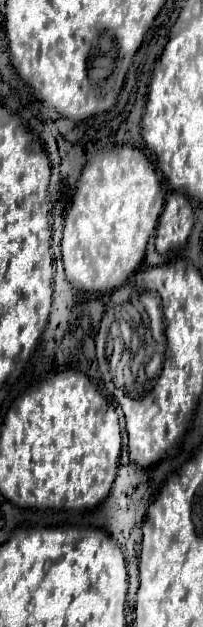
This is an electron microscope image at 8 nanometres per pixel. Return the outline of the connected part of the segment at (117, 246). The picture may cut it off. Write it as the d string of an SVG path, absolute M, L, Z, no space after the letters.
M123 144L95 154L95 158L91 158L81 170L71 208L65 216L61 248L63 248L65 276L69 278L69 282L81 292L101 292L101 294L109 294L111 290L121 286L129 278L129 274L141 264L145 256L145 246L157 226L163 204L165 204L165 192L161 180L149 156L141 148Z

